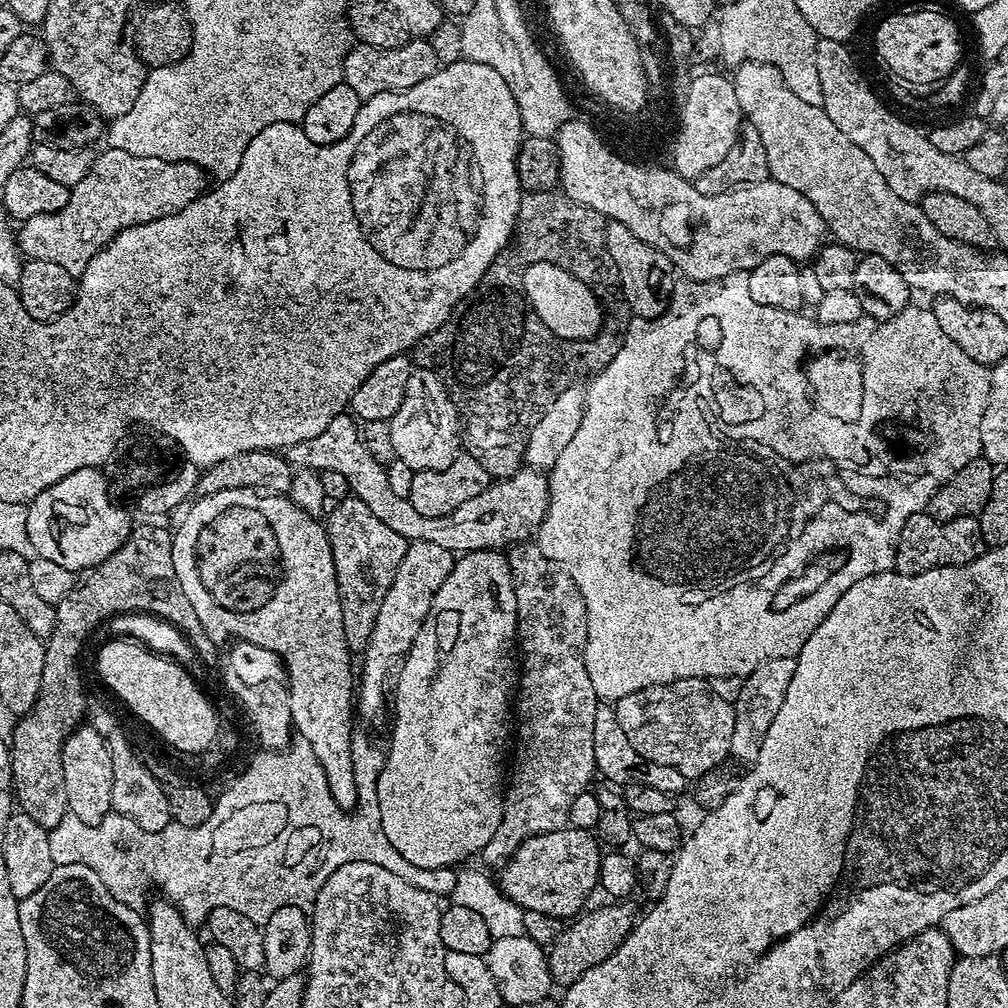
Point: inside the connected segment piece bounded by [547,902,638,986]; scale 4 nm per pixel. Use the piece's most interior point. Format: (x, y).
(593, 936)

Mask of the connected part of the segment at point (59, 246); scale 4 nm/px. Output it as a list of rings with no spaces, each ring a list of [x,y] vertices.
[[[105,147],[104,153],[97,155],[92,162],[92,169],[72,187],[70,198],[62,210],[54,214],[38,214],[23,221],[18,228],[18,241],[21,253],[29,260],[43,258],[46,262],[55,262],[63,266],[74,277],[79,277],[86,270],[90,258],[98,254],[122,230],[135,224],[154,222],[170,214],[178,214],[190,202],[204,195],[210,180],[196,164],[185,160],[163,160],[162,158],[142,158],[138,154],[126,154],[126,150]]]

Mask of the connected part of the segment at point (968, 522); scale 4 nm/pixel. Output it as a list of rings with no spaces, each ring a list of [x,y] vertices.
[[[927,511],[915,512],[902,526],[896,539],[895,571],[902,574],[922,574],[926,570],[947,564],[965,564],[986,550],[980,522],[974,516],[959,516],[953,520],[937,520]]]

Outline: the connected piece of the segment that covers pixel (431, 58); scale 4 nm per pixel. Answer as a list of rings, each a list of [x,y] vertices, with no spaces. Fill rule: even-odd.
[[[409,38],[402,46],[394,46],[394,50],[357,43],[349,48],[344,59],[343,83],[348,84],[361,101],[365,101],[383,92],[401,92],[410,86],[418,86],[418,82],[426,82],[426,78],[441,66],[428,38]]]

